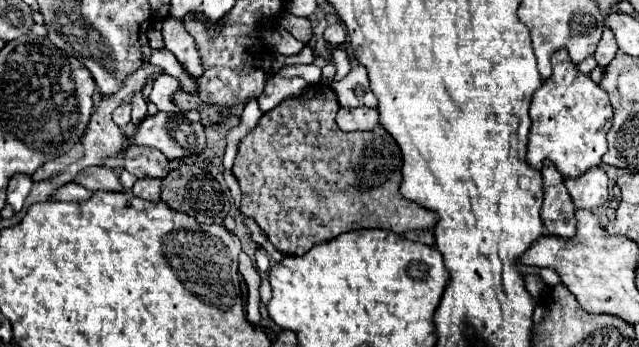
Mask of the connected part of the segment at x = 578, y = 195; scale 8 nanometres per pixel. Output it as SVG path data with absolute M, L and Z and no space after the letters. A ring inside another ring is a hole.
M591 167L579 177L565 177L563 183L575 207L595 209L607 201L609 185L607 185L607 175L601 167Z

